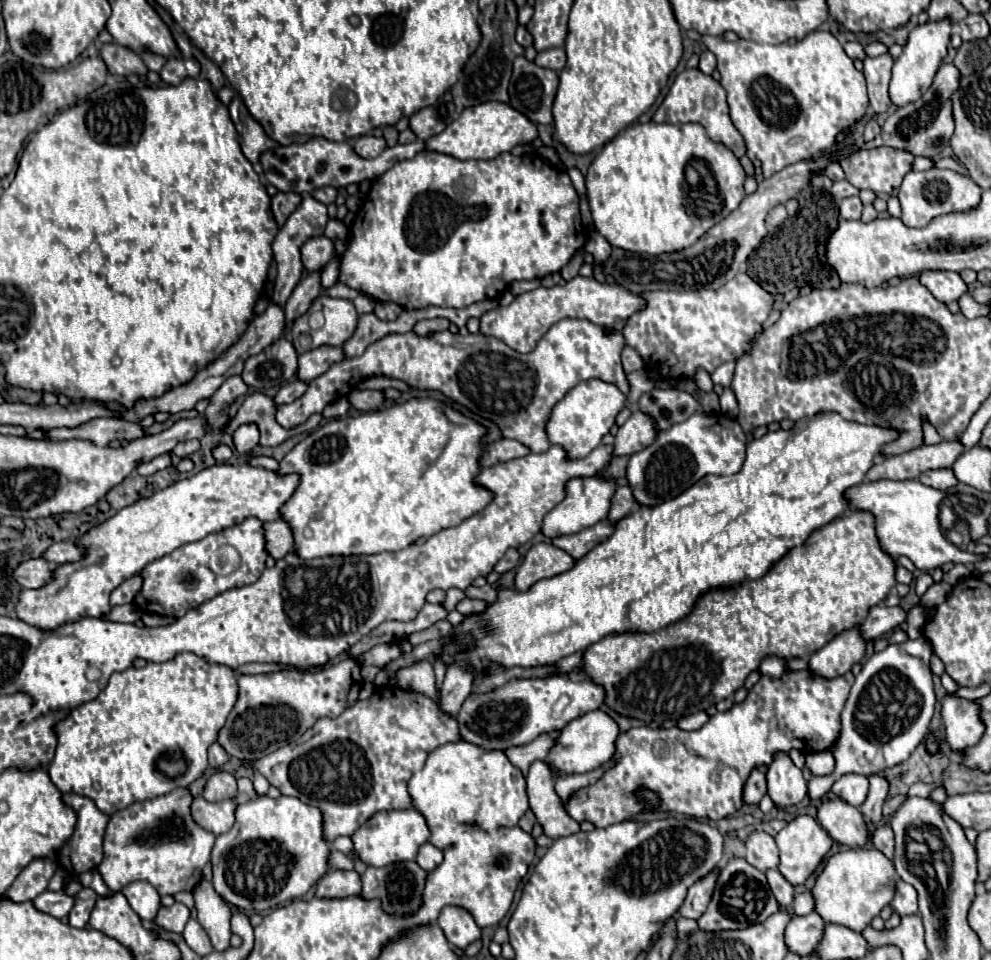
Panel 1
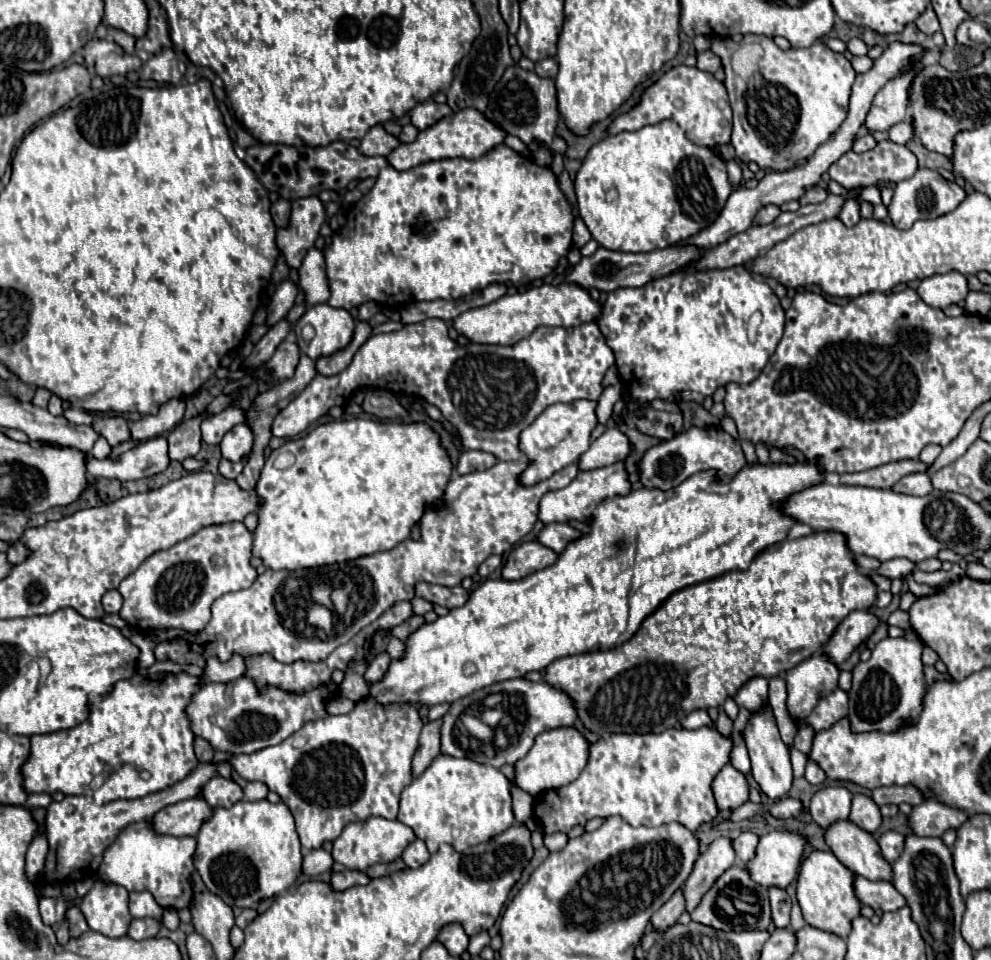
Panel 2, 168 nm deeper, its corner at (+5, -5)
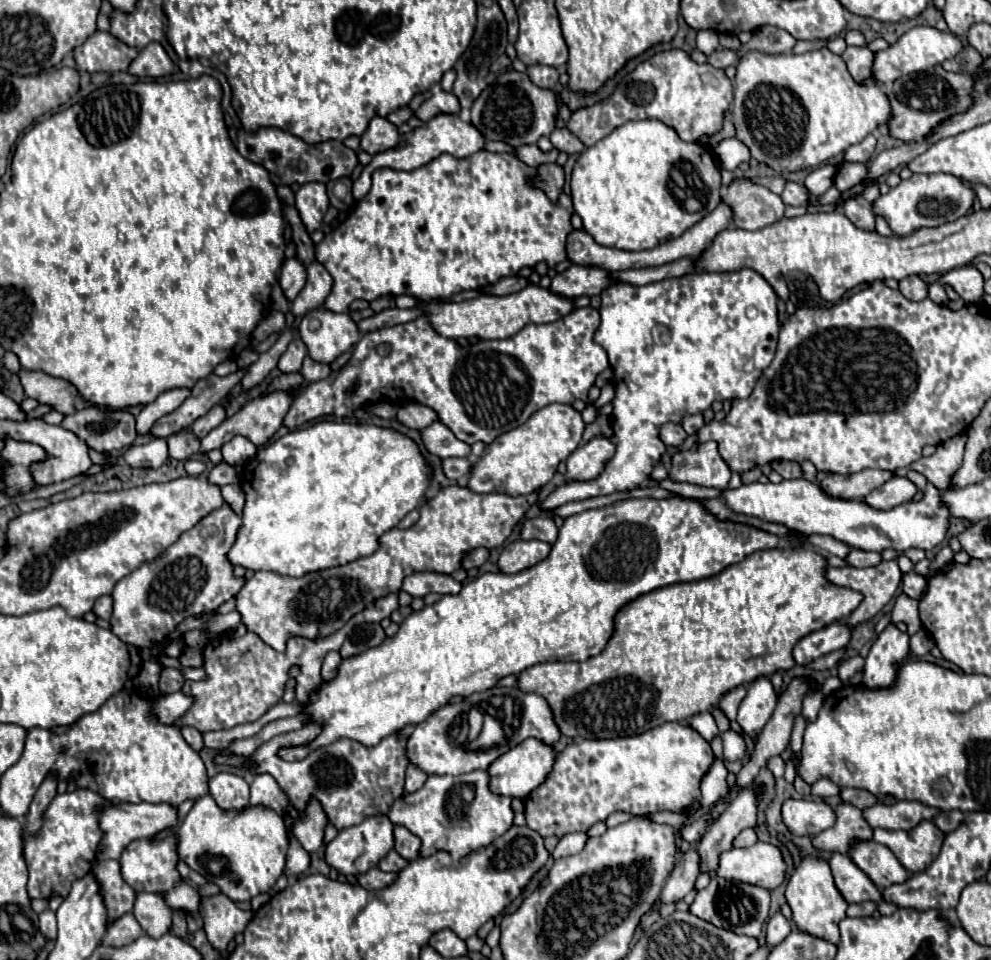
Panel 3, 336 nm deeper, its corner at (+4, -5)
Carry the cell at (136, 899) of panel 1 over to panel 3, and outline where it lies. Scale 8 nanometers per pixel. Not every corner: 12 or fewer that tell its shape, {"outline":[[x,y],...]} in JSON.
{"outline":[[139,893],[133,915],[151,937],[171,929],[171,909]]}

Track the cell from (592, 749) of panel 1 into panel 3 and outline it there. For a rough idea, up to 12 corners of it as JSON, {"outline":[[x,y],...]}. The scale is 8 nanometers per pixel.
{"outline":[[535,737],[491,767],[491,789],[525,799],[553,769],[557,751]]}

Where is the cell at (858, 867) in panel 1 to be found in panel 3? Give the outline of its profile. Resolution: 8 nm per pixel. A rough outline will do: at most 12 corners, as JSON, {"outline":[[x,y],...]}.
{"outline":[[803,857],[785,897],[801,931],[841,941],[849,903],[827,859]]}

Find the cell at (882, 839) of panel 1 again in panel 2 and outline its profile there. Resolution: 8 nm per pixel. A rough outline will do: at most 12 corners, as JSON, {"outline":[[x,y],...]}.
{"outline":[[886,831],[880,849],[886,861],[896,861],[904,851],[904,835]]}

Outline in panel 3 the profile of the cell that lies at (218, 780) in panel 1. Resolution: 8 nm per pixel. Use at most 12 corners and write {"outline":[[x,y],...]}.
{"outline":[[227,771],[209,779],[221,809],[249,805],[247,781]]}

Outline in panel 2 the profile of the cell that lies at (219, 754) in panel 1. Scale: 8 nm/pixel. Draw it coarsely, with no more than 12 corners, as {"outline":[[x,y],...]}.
{"outline":[[202,737],[194,739],[194,751],[200,763],[214,755],[212,745]]}

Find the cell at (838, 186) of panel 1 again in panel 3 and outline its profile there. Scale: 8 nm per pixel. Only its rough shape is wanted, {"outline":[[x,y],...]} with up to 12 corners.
{"outline":[[785,183],[785,205],[807,207],[809,191],[803,183]]}

